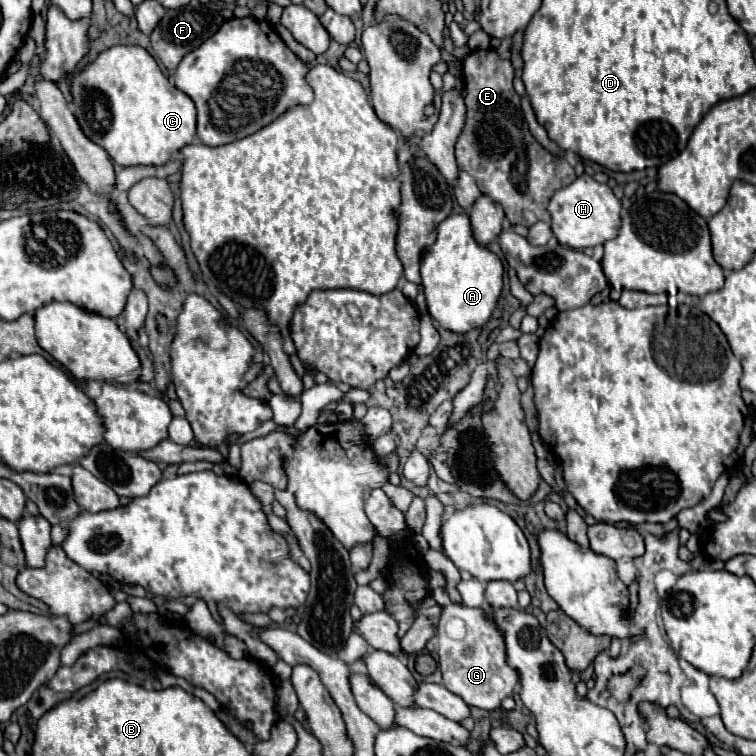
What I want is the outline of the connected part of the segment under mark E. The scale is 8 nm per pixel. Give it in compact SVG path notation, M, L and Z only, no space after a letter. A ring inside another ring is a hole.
M494 49L472 51L464 59L464 75L466 125L456 139L460 171L474 177L480 195L498 203L512 225L532 227L538 221L550 223L548 197L576 179L574 169L564 159L556 161L530 133L520 109L520 97L512 87L514 67L510 61L498 59Z

